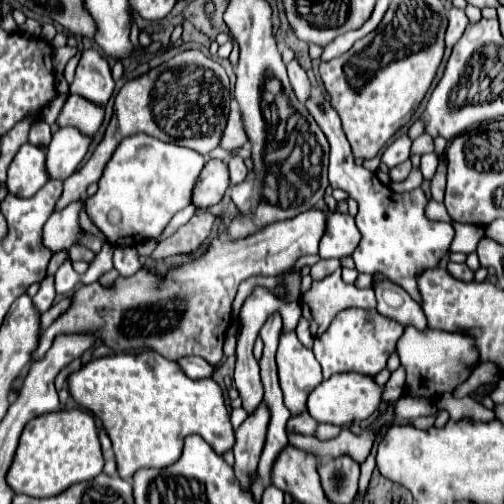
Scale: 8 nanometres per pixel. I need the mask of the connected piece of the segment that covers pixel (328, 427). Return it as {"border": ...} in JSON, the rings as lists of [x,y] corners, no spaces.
{"border":[[[318,424],[318,432],[316,438],[320,440],[328,440],[328,438],[336,438],[340,434],[340,428],[334,424]]]}

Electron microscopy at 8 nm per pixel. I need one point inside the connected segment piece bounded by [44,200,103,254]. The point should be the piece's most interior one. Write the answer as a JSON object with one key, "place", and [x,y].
{"place":[63,229]}

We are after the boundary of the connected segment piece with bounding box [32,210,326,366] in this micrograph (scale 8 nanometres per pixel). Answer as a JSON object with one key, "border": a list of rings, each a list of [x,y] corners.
{"border":[[[308,210],[296,218],[268,224],[268,228],[242,240],[214,240],[204,256],[174,268],[164,280],[140,270],[136,276],[118,278],[112,288],[102,288],[98,282],[90,286],[82,284],[74,294],[70,310],[40,334],[40,346],[32,358],[42,358],[58,334],[94,332],[116,352],[152,348],[168,360],[200,356],[216,366],[224,356],[222,342],[226,328],[230,326],[230,304],[238,284],[250,276],[276,276],[282,270],[292,268],[298,258],[318,254],[324,226],[326,214]]]}

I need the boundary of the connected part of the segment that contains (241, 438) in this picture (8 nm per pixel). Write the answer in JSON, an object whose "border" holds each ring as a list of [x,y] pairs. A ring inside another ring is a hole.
{"border":[[[262,402],[236,428],[236,444],[232,452],[236,456],[234,472],[242,488],[250,486],[248,474],[258,468],[258,456],[262,454],[262,444],[266,444],[266,424],[270,424],[270,412],[266,412],[266,402]]]}

